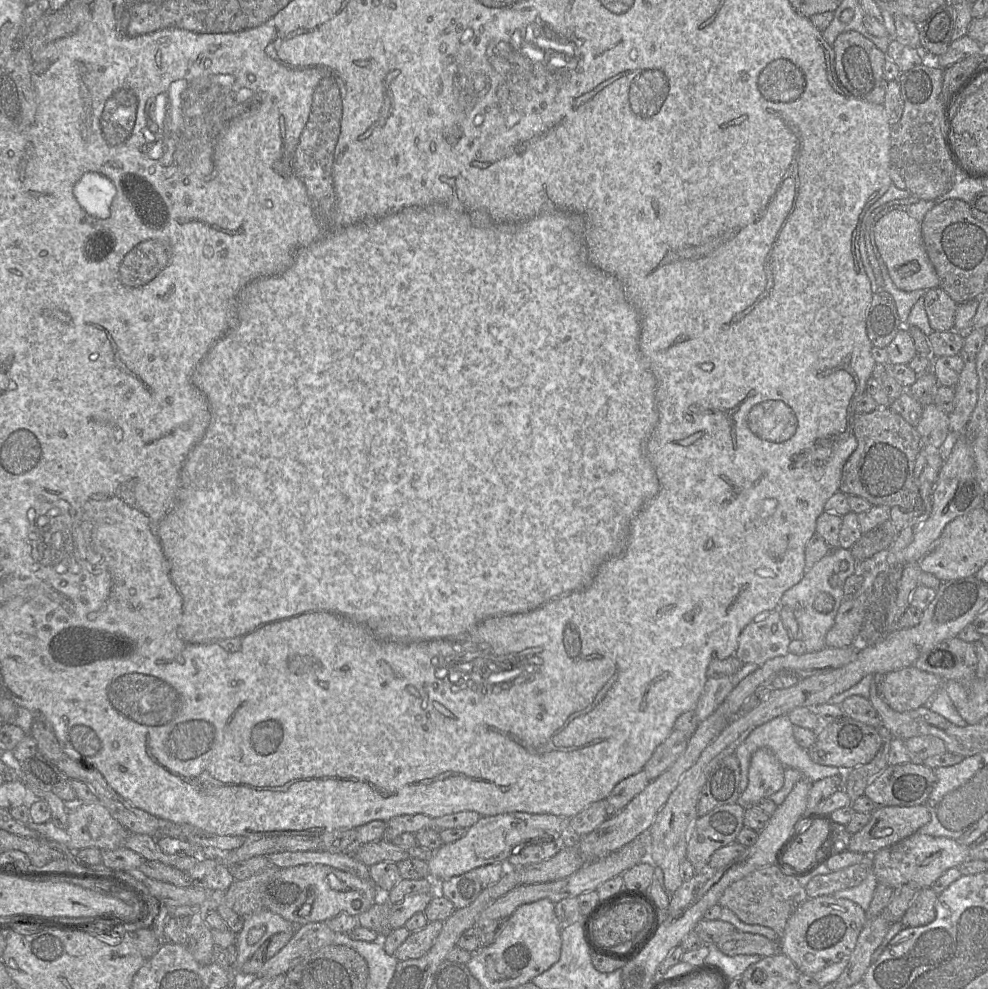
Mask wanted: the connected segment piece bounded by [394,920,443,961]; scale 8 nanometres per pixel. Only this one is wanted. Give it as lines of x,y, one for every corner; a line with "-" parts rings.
428,921
424,928
410,933
408,938
398,947
394,956
399,961
422,957
435,943
442,926
443,921

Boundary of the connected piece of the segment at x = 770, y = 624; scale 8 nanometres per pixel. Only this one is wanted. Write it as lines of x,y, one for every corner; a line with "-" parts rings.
775,609
754,619
743,629
735,656
743,664
760,666
767,660
788,654
790,642
779,610

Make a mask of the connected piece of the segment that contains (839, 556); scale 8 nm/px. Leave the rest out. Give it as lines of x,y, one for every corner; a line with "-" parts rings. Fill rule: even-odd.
835,548
835,550
828,555
818,560
811,568
808,568
803,578
782,595
779,607
790,607
793,610
794,616
799,626
799,637
805,646
807,652
817,652
826,647
825,637
827,632
831,629
835,622
835,616
840,607
841,602
845,599
843,592
843,585
845,580
855,573
856,561
853,558
850,549
-
845,561
848,563
848,568
841,571
839,564
-
836,574
839,578
839,584
836,588
829,583
829,577
-
820,592
828,593
833,599
833,609
828,613
821,613
815,610
813,604
816,596

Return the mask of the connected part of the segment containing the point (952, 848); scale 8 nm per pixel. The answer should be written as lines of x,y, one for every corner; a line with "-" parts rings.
914,833
911,836
872,855
873,872
877,882
893,889
904,884
915,884
919,888
930,887
945,871
957,867
968,859
969,846
959,844
947,837
933,837

